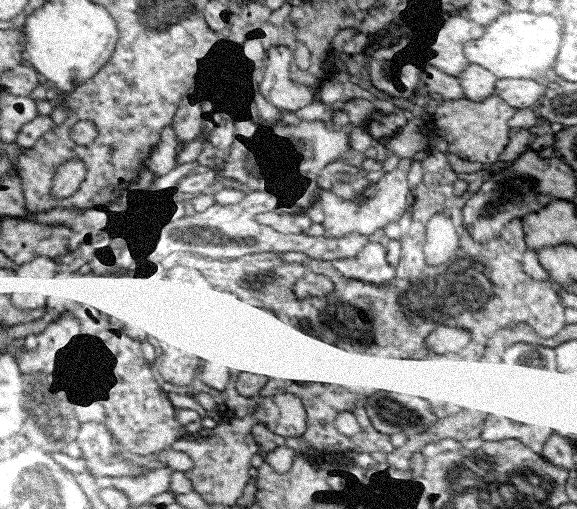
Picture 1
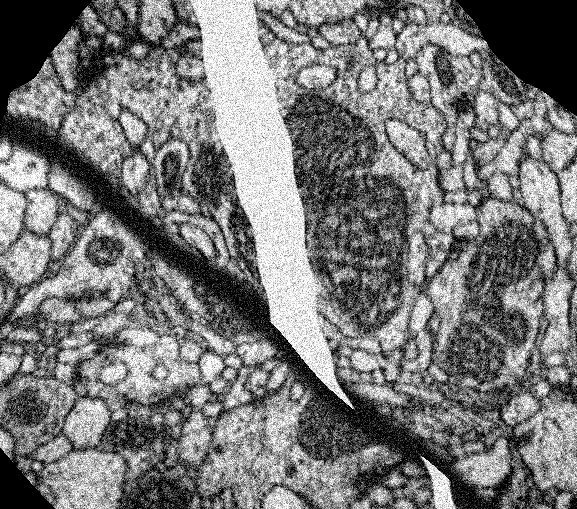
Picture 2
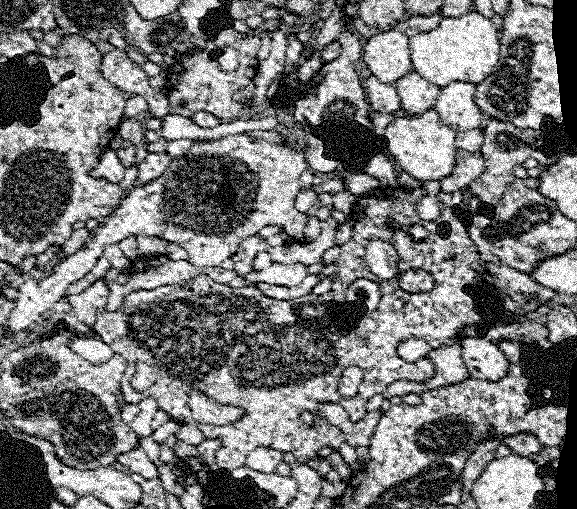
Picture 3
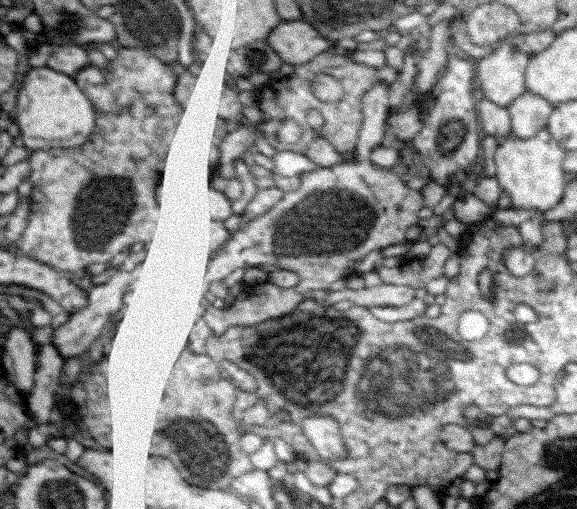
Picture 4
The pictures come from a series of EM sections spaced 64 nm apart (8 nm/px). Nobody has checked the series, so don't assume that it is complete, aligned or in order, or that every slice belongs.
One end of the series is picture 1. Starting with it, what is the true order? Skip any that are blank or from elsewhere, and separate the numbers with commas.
1, 4, 3, 2

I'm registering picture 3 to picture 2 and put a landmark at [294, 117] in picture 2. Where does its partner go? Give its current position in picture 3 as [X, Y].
[325, 345]

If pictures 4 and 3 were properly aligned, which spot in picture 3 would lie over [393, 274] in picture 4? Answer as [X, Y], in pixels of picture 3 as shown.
[280, 252]

